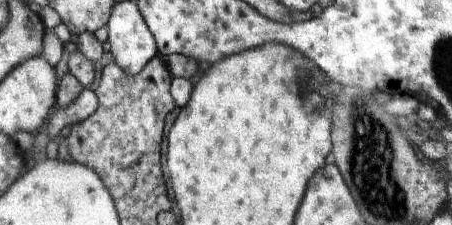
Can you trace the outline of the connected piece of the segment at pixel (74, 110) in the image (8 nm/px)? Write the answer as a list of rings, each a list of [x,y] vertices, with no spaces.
[[[83,88],[79,97],[69,107],[55,110],[53,113],[53,117],[47,123],[50,140],[55,140],[66,125],[78,124],[93,115],[98,107],[97,94],[90,88]]]

